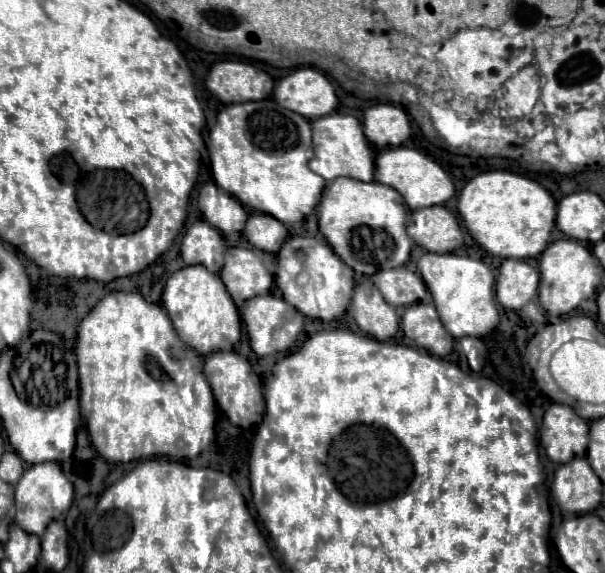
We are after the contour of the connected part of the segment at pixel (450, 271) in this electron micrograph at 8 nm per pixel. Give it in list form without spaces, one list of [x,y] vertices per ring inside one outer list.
[[[427,252],[419,258],[417,268],[433,296],[433,302],[435,302],[435,308],[439,312],[443,326],[449,330],[453,338],[461,338],[461,336],[483,338],[499,324],[499,310],[493,298],[495,278],[482,259],[454,253],[431,254]]]

